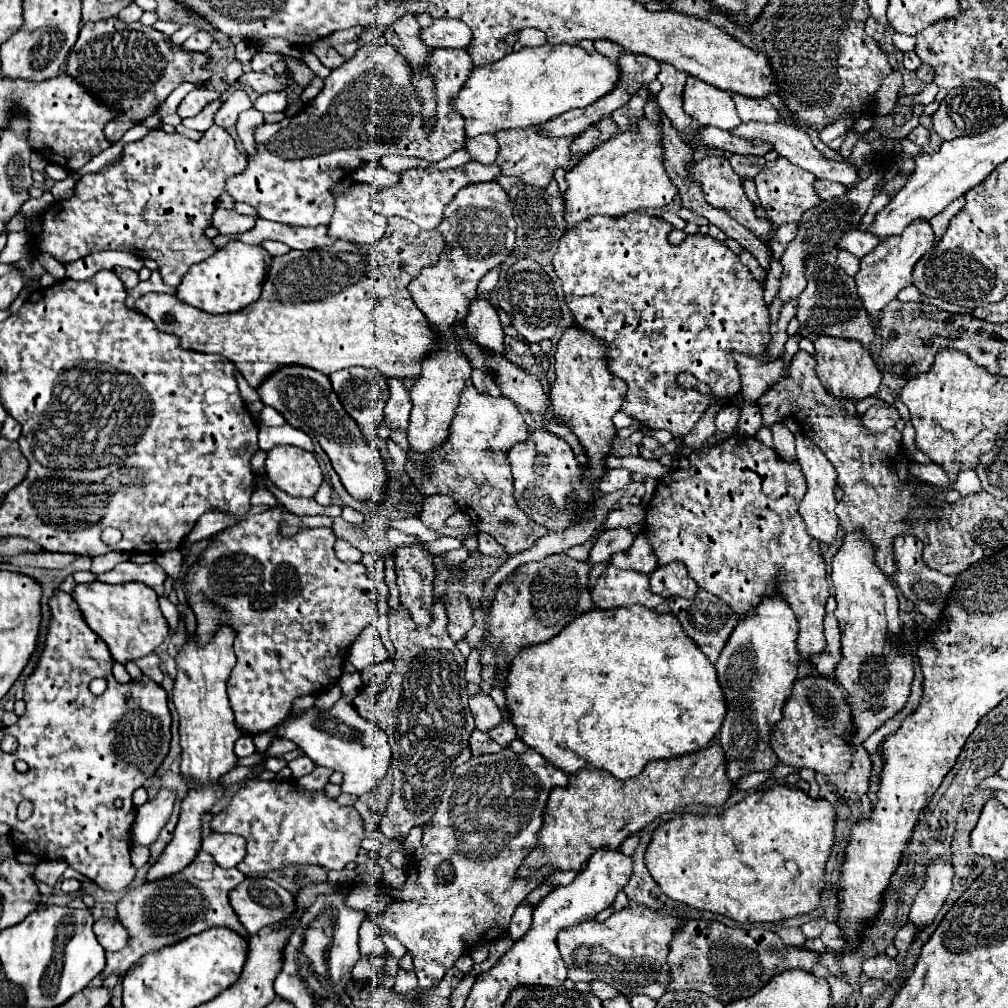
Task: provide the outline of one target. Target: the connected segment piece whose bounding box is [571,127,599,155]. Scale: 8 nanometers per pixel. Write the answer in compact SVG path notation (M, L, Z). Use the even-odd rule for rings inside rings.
M589 127L589 129L585 129L581 135L579 135L579 139L575 139L573 141L573 145L571 145L571 153L585 153L585 151L589 151L589 149L593 149L595 147L595 143L597 143L597 139L595 137L599 137L599 131L595 129L595 127Z

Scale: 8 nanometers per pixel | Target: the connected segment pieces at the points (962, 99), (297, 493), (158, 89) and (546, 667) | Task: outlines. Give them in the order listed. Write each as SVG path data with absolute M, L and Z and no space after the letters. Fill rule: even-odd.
M973 83L951 89L947 97L941 101L939 109L933 115L933 129L943 141L951 141L961 135L977 135L983 133L1005 119L1005 111L999 103L999 91L987 83Z
M279 445L267 453L265 469L269 479L291 497L315 497L323 483L323 473L313 453Z
M109 17L81 27L79 39L69 53L67 75L89 87L91 93L99 95L107 105L121 111L121 117L105 125L107 139L117 143L127 129L149 117L155 105L163 103L177 85L185 81L207 83L213 77L209 63L209 53L185 51L153 27L145 27L139 21L127 25L117 17Z
M631 605L631 607L615 607L615 609L591 609L587 615L579 615L579 619L571 621L555 639L549 639L547 643L537 643L535 647L523 647L519 655L509 663L509 673L505 677L505 699L507 699L507 711L509 719L517 729L517 737L531 749L535 749L543 759L553 763L557 769L565 773L575 773L579 769L605 769L613 773L617 779L625 781L643 771L643 767L649 761L657 759L671 759L685 753L693 753L703 749L711 739L719 735L721 723L725 719L725 701L723 691L717 681L717 671L713 663L699 651L699 647L685 635L681 623L675 619L675 615L659 615L643 605Z

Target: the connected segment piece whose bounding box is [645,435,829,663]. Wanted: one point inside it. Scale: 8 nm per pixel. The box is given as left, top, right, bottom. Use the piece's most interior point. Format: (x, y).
(733, 518)

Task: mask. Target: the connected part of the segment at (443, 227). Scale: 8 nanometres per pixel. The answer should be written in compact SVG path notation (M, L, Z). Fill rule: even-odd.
M497 181L467 185L453 197L437 229L441 231L447 249L443 249L435 265L421 269L421 273L407 287L411 299L425 313L437 335L437 347L431 351L431 355L427 355L427 359L423 359L421 375L411 389L413 417L409 423L409 447L417 459L417 465L423 465L427 455L447 441L449 425L459 403L459 393L465 387L465 379L471 375L471 365L459 347L455 325L465 321L469 305L477 297L477 285L481 277L487 271L503 265L513 253L513 199L509 199L507 191L503 191Z

